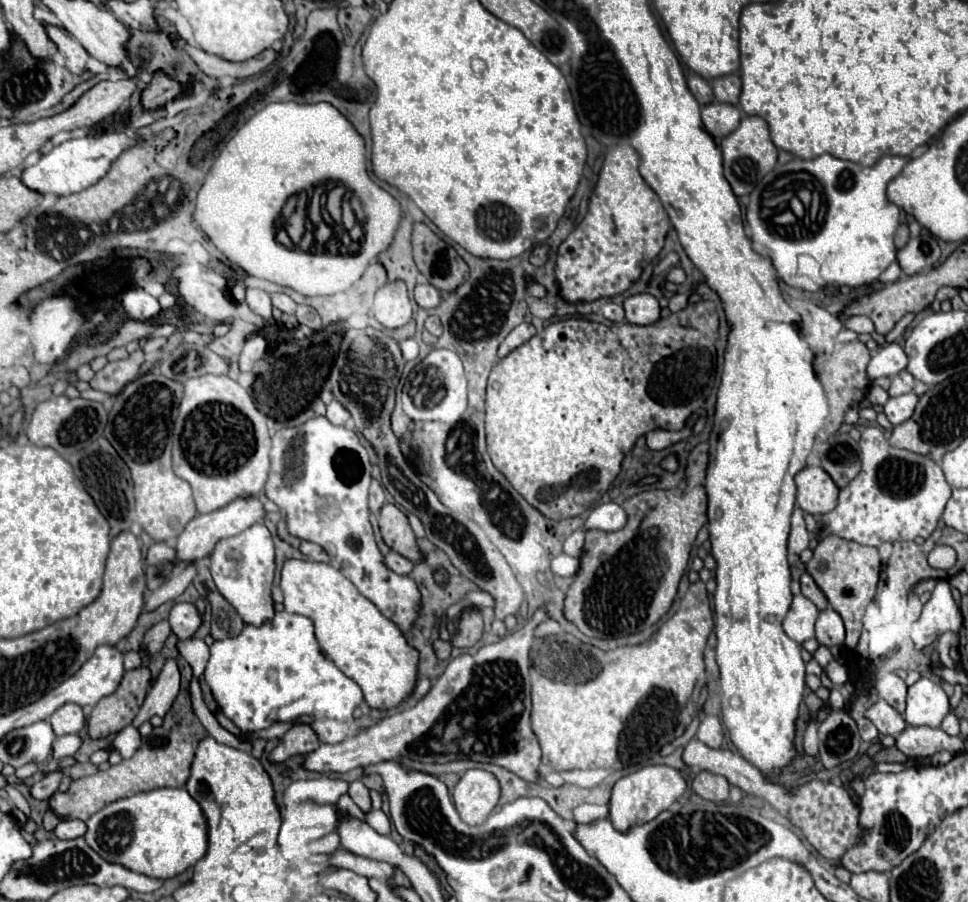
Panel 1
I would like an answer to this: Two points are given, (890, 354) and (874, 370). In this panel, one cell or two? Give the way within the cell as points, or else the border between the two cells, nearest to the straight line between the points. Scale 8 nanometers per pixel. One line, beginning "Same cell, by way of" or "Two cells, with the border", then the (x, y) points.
Same cell, by way of (882, 362)

